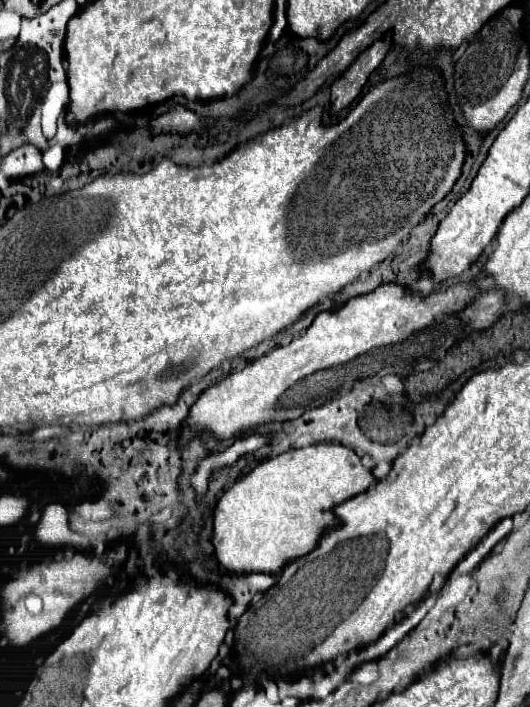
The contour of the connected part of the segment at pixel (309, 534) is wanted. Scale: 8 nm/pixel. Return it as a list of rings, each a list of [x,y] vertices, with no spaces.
[[[308,445],[302,449],[290,449],[278,457],[272,457],[256,465],[248,475],[236,481],[224,495],[218,499],[212,511],[212,545],[218,565],[230,575],[250,575],[250,573],[278,573],[286,561],[292,561],[300,555],[306,555],[324,533],[324,529],[336,525],[332,507],[340,505],[354,495],[364,493],[374,481],[372,473],[364,469],[360,457],[344,445]]]

